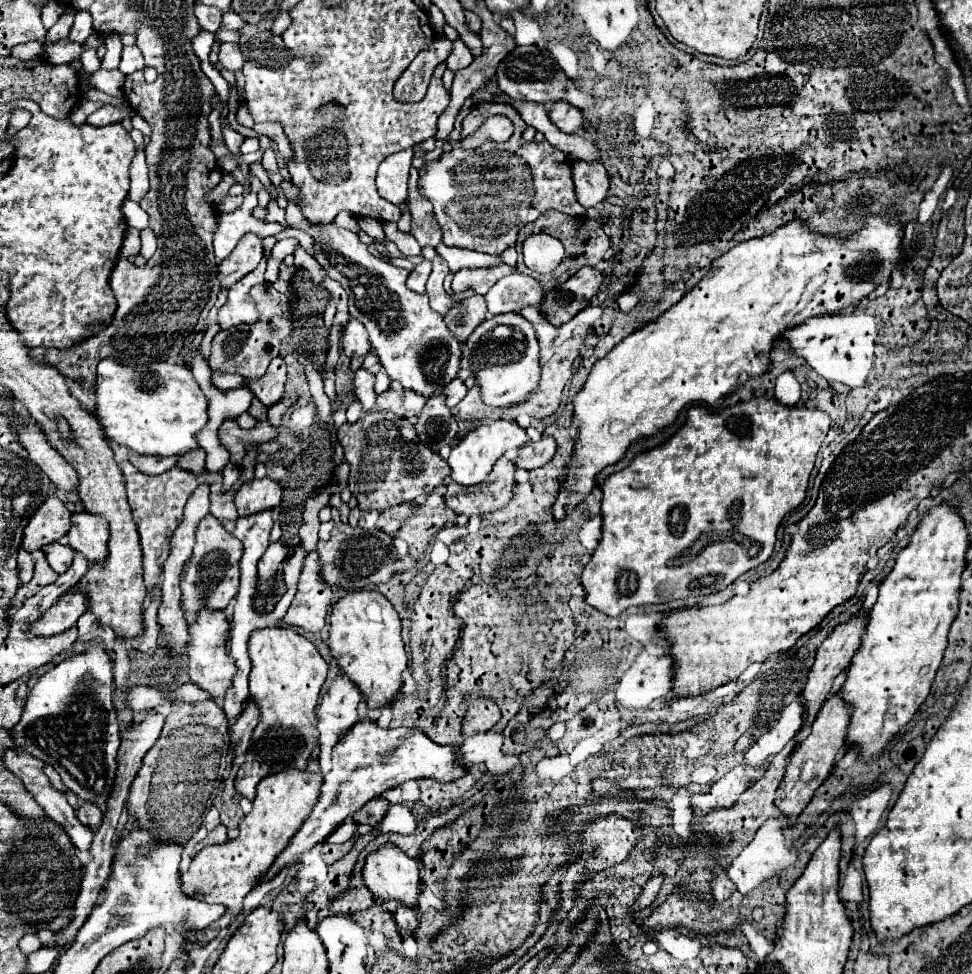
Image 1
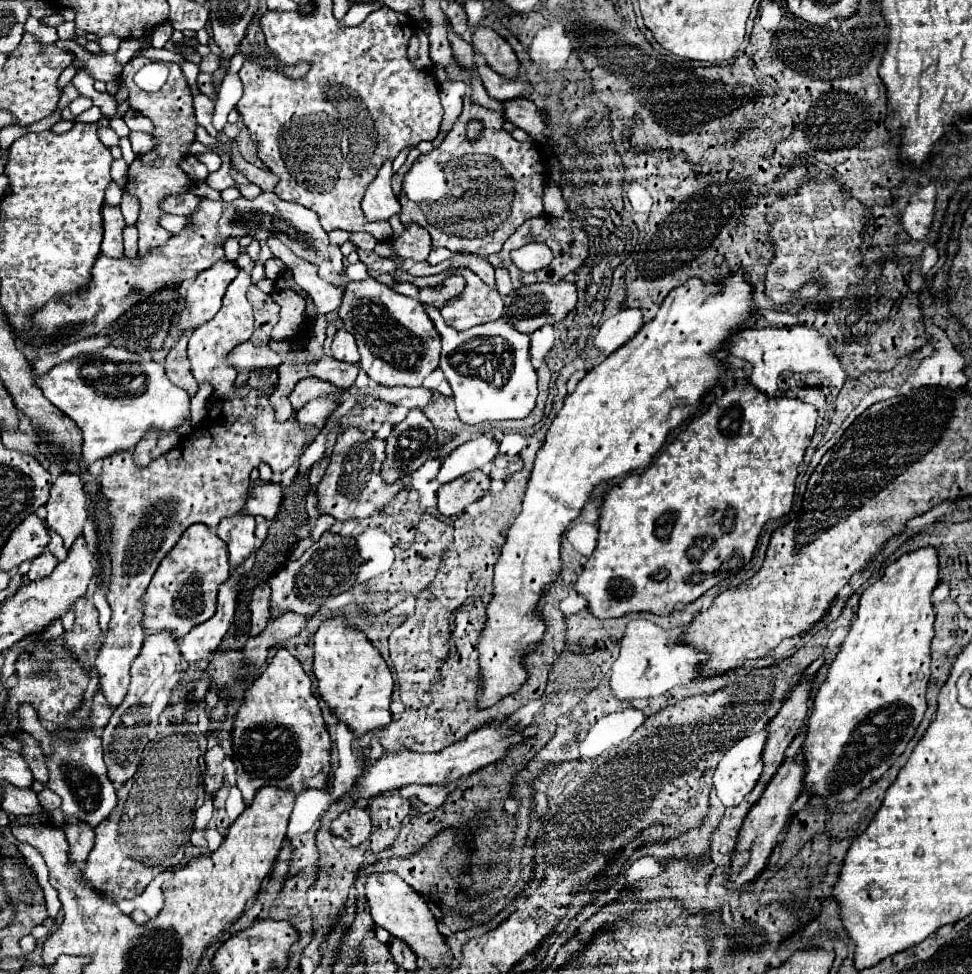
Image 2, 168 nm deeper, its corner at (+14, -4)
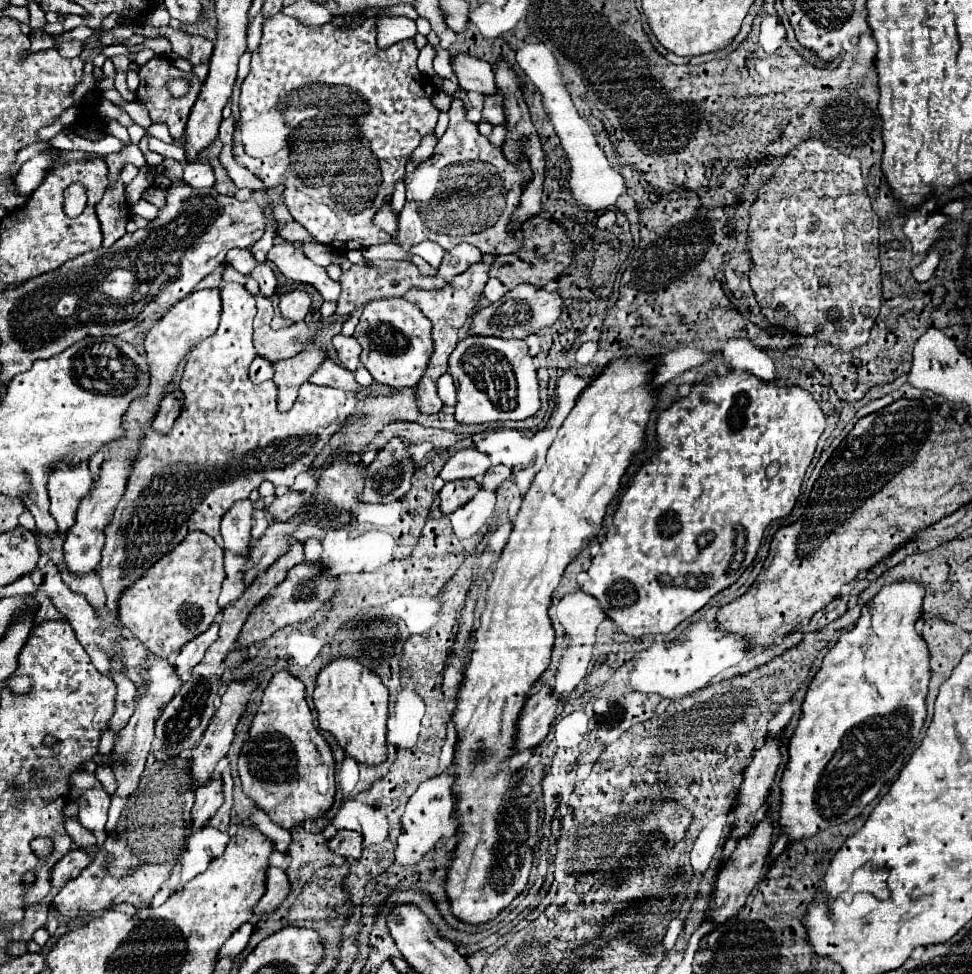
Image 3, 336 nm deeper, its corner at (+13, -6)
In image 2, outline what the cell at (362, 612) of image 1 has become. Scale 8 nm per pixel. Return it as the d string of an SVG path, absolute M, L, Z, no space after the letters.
M343 617L323 621L315 633L313 675L317 677L321 699L329 705L337 721L345 723L355 733L355 737L361 737L373 729L383 729L391 723L391 671L379 651L367 641L365 633L347 627Z

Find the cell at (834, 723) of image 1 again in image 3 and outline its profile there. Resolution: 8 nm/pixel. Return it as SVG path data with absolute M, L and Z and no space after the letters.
M766 815L754 827L754 831L750 835L746 835L746 837L742 837L738 841L738 847L734 849L734 853L730 855L730 859L724 863L724 867L718 873L718 879L716 879L716 897L714 897L714 911L710 911L708 919L712 919L714 923L722 925L728 919L732 919L744 907L748 895L752 893L752 889L760 881L762 867L766 863L766 855L768 855L770 845L772 845L772 835L774 835L774 823L772 823L772 817Z

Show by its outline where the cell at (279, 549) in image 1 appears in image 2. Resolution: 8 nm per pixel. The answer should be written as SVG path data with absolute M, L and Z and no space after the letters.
M231 577L219 587L219 597L217 597L217 611L211 619L205 623L193 627L181 641L179 649L183 655L183 661L195 663L201 659L207 659L223 641L229 623L235 615L235 597L237 597L237 587L239 579Z

